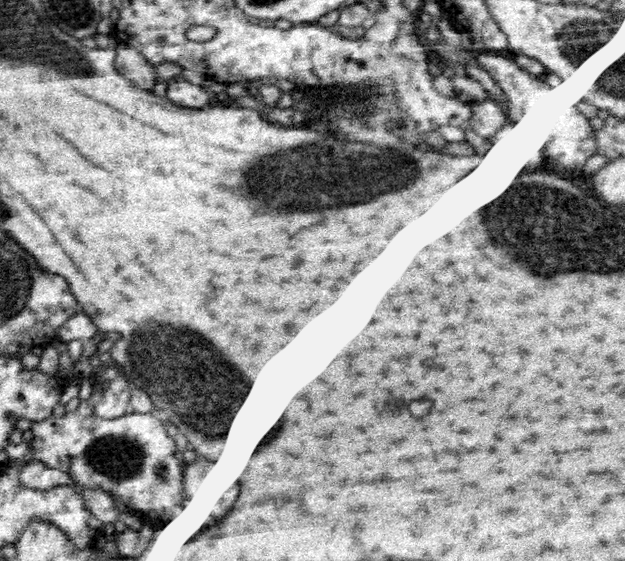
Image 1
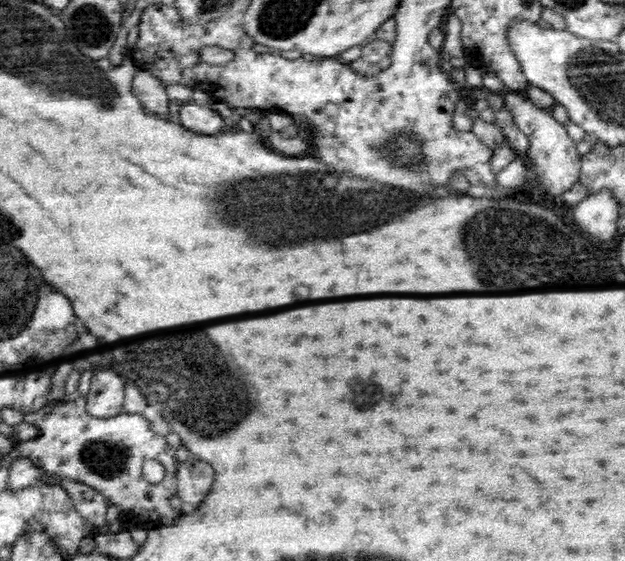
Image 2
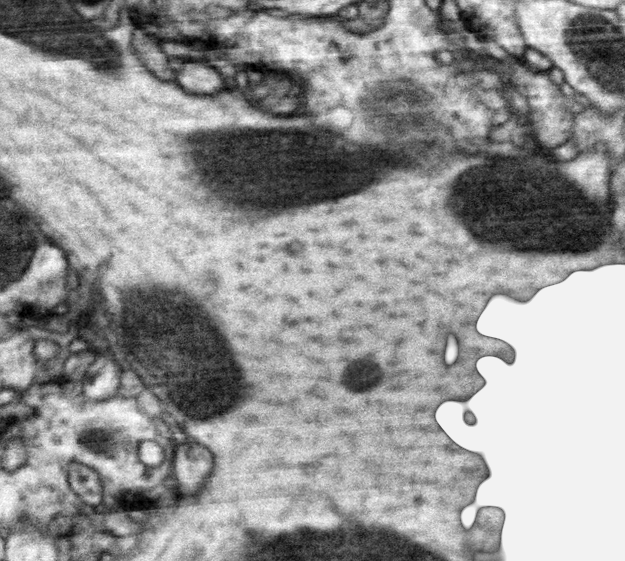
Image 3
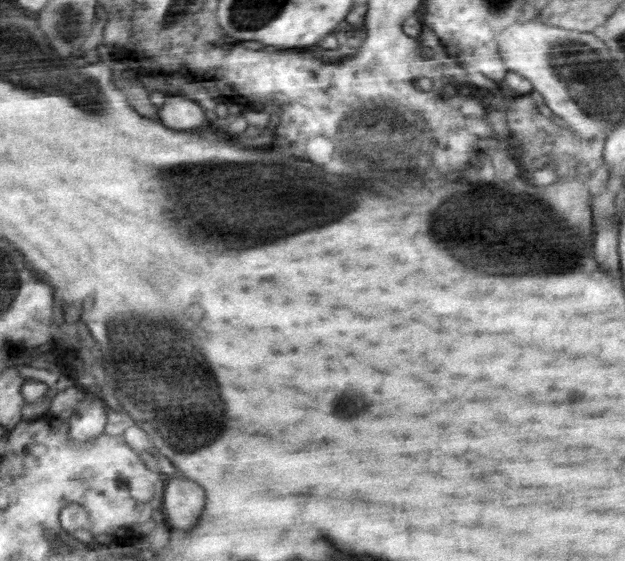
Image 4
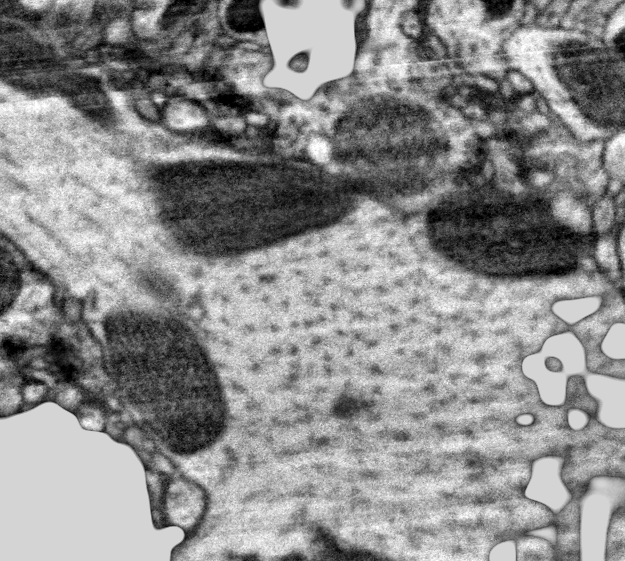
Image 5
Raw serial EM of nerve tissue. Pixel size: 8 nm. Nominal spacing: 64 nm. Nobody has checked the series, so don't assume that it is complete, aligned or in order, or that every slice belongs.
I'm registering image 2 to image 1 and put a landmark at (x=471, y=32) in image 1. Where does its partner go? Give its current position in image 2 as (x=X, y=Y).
(x=487, y=67)

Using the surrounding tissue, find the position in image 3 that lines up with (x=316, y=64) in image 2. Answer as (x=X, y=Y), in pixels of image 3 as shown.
(x=312, y=21)

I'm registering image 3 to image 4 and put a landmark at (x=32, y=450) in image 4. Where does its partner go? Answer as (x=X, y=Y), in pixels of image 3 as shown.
(x=43, y=412)

